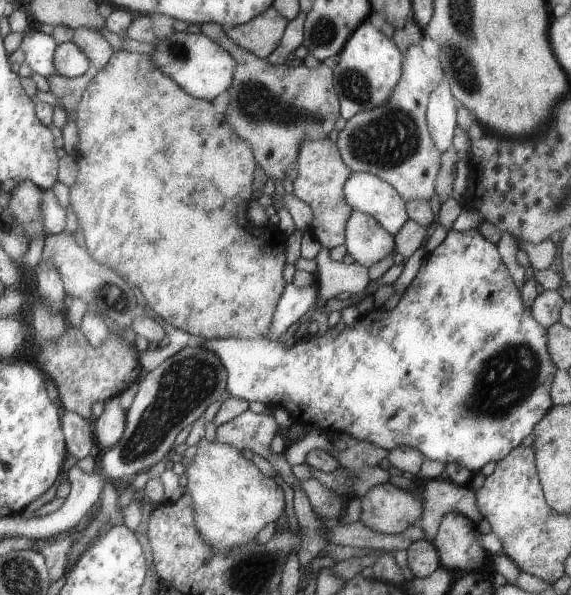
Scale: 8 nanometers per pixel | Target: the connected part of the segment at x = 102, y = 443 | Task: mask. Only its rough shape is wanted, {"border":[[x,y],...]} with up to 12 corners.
{"border":[[120,395],[105,400],[94,418],[98,452],[118,444],[127,410]]}

